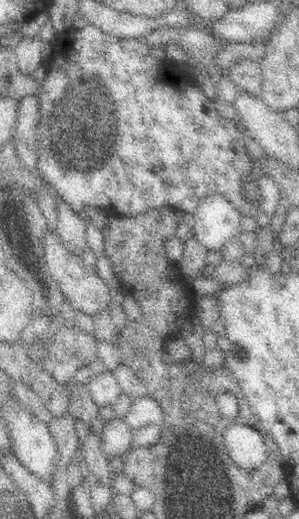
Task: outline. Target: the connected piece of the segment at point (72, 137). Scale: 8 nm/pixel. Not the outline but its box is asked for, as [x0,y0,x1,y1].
[35,24,279,233]

